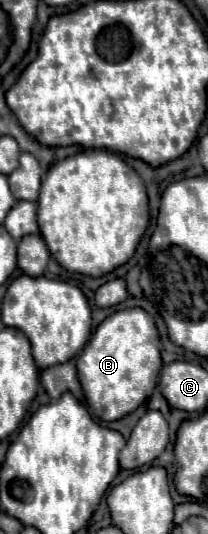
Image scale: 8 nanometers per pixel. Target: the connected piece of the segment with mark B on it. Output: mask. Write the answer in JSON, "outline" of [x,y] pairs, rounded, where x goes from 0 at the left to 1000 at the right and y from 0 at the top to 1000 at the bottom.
{"outline":[[[615,577],[519,592],[365,674],[375,712],[433,768],[500,790],[577,787],[721,745],[779,689],[769,629],[731,592],[683,577]]]}

